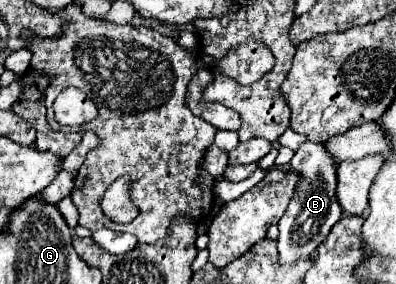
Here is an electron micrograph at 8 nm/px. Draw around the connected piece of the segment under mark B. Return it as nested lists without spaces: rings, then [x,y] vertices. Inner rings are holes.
[[[303,143],[293,159],[291,169],[299,175],[299,183],[295,187],[295,195],[279,221],[279,257],[283,265],[293,265],[293,261],[311,257],[311,253],[321,245],[321,241],[329,235],[331,227],[341,219],[343,211],[337,201],[337,165],[333,157],[327,153],[325,145],[319,143]]]

